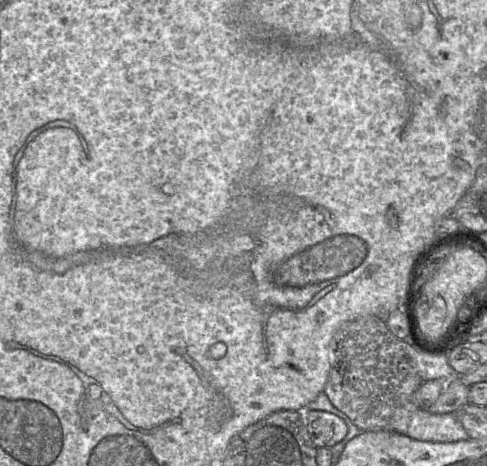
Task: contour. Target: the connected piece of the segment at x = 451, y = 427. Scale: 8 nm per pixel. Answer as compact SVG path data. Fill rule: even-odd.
M420 408L412 414L406 436L414 440L441 443L469 439L455 414L433 414Z

